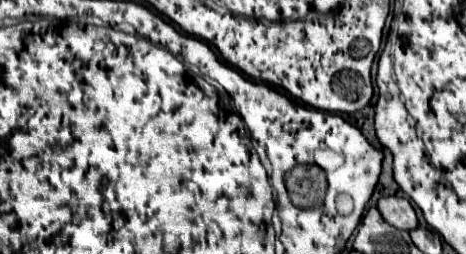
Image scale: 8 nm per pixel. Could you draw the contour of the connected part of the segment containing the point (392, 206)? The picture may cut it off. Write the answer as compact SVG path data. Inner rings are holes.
M380 197L378 211L396 229L412 231L414 227L418 227L414 207L410 205L410 201L406 197Z

